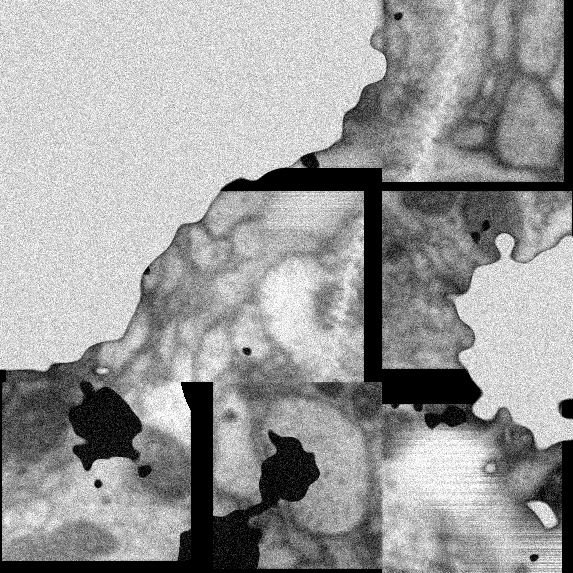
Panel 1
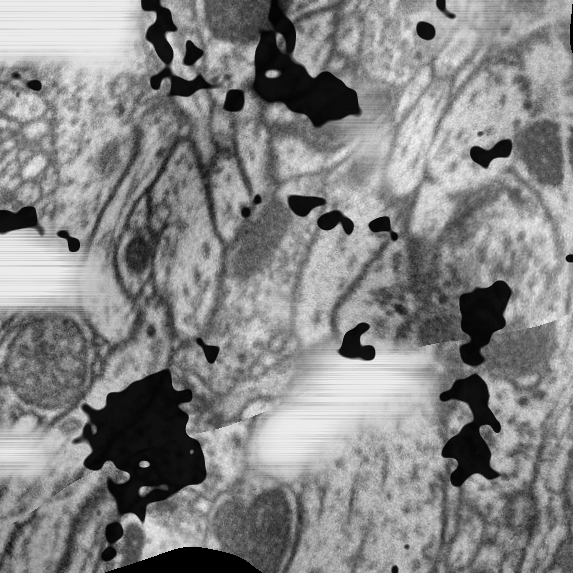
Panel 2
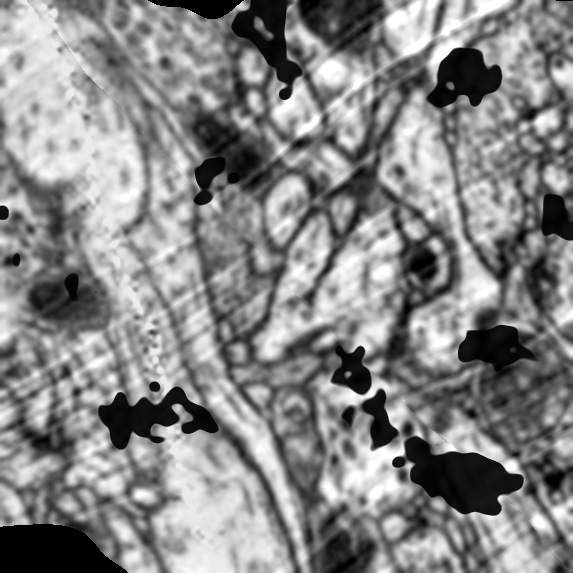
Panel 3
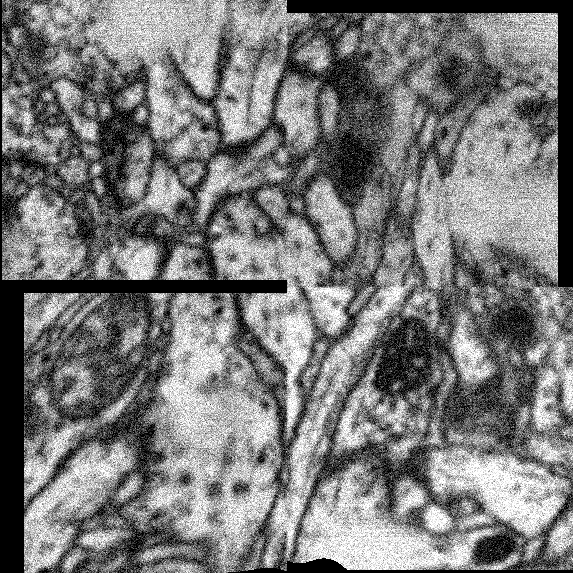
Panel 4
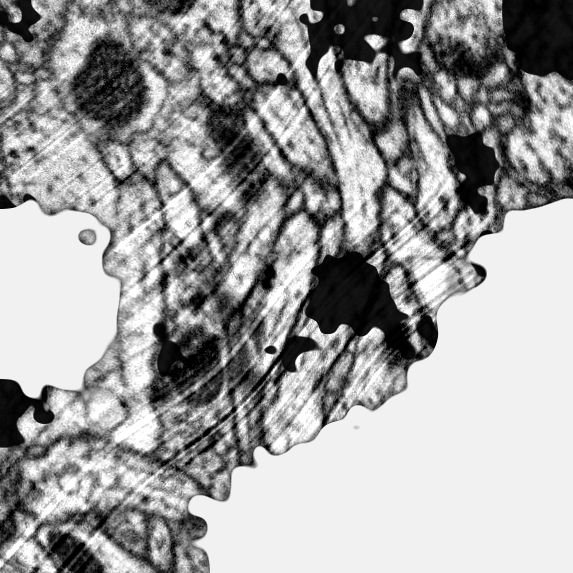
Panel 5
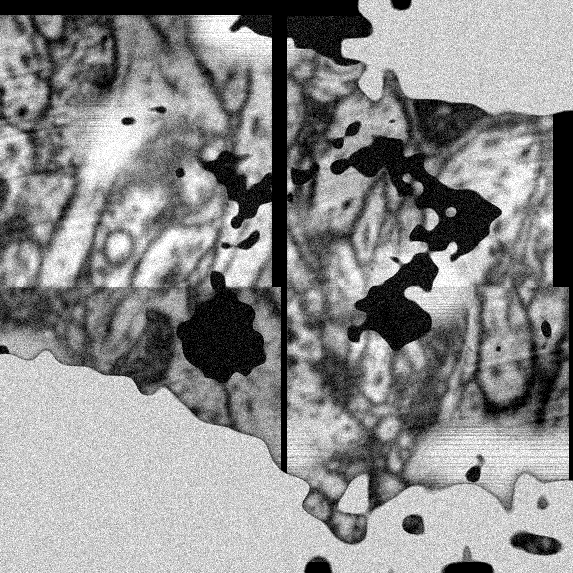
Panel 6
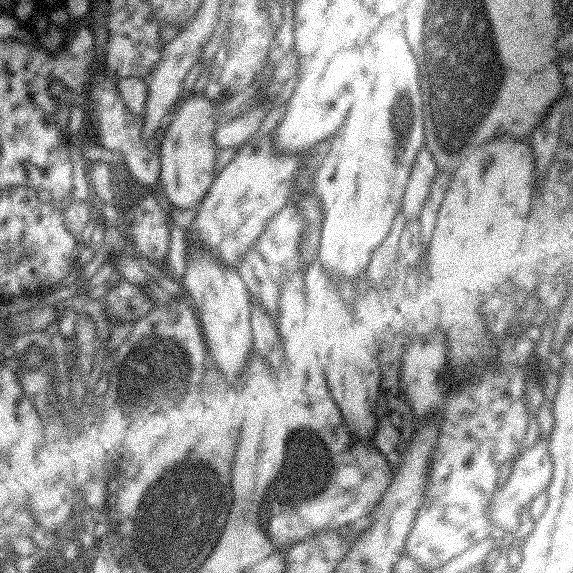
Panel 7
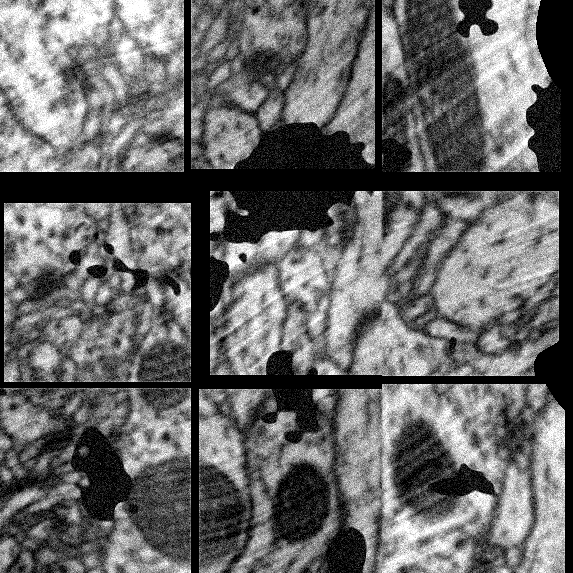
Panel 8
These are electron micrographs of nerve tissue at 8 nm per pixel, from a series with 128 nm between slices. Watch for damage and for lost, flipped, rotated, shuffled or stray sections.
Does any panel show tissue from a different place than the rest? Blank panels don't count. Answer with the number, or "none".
1

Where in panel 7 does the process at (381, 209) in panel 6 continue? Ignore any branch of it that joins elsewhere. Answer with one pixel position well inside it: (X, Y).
(381, 261)

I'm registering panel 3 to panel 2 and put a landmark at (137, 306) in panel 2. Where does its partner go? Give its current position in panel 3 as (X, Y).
(426, 318)

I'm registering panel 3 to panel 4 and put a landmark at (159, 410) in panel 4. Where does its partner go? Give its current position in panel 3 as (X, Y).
(459, 439)

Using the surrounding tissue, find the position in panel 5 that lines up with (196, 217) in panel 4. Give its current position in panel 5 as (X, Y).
(404, 242)

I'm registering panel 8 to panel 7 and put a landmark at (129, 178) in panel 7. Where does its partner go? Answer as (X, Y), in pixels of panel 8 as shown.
(152, 136)

